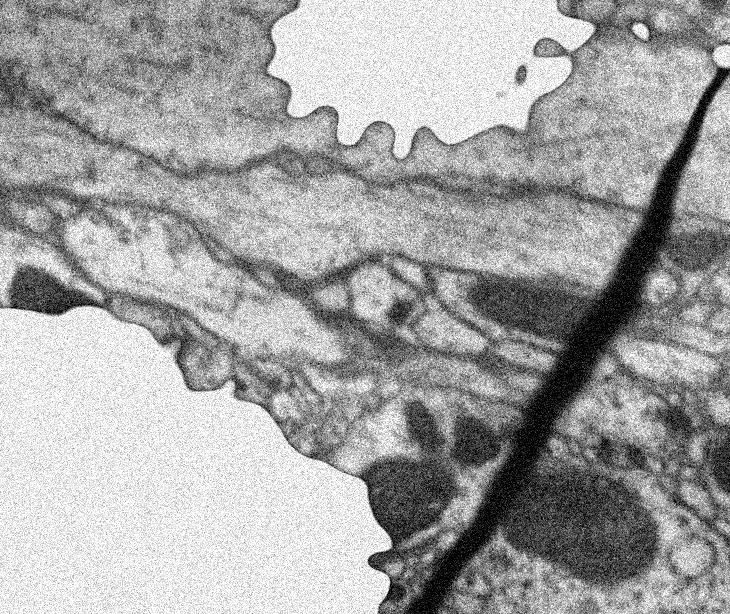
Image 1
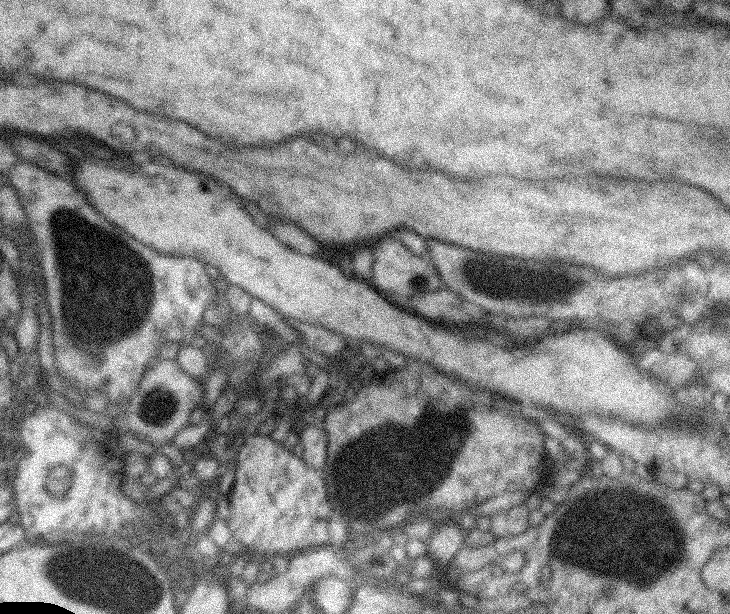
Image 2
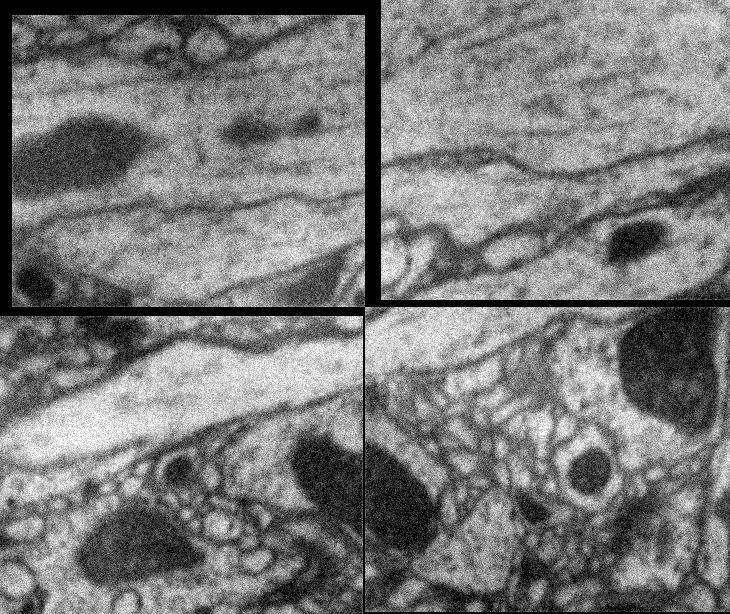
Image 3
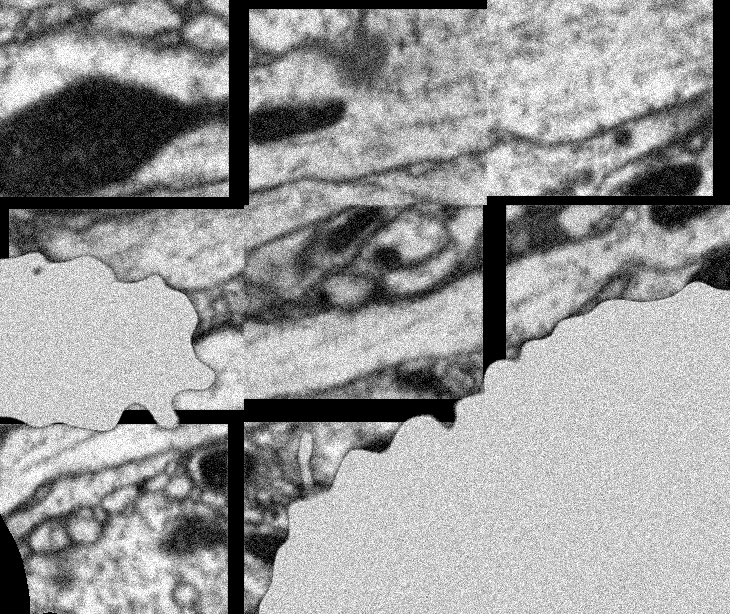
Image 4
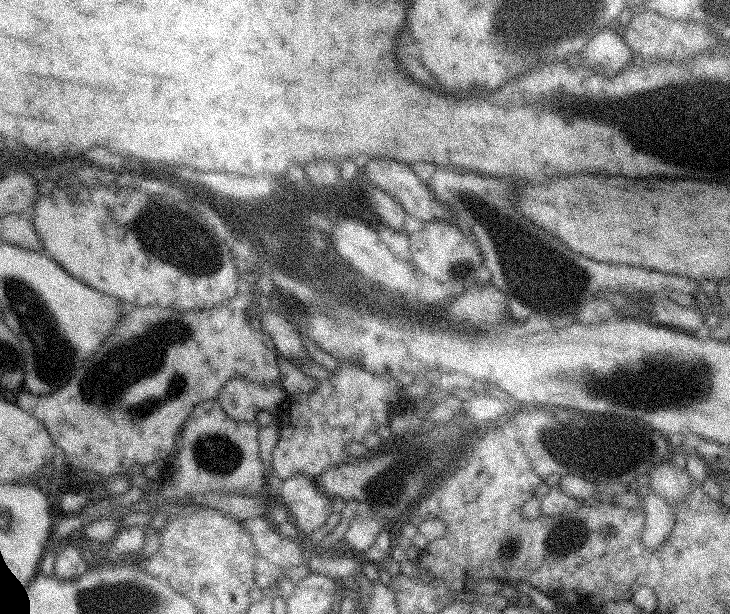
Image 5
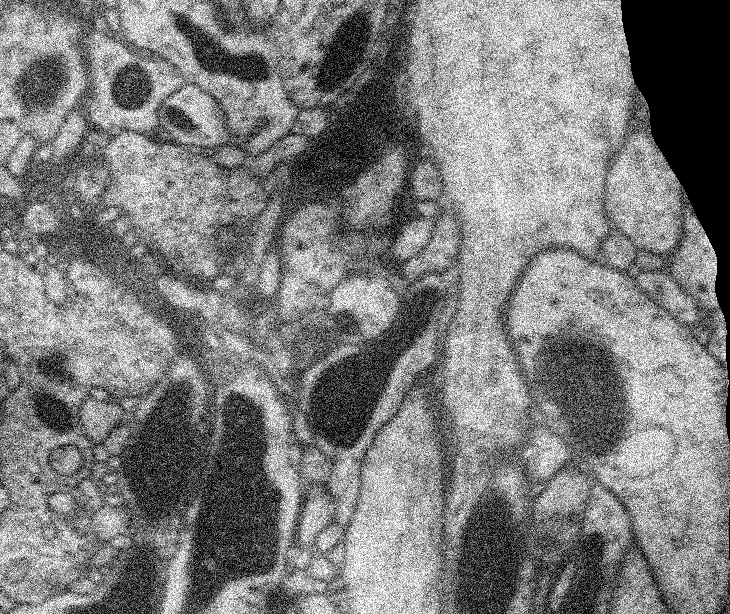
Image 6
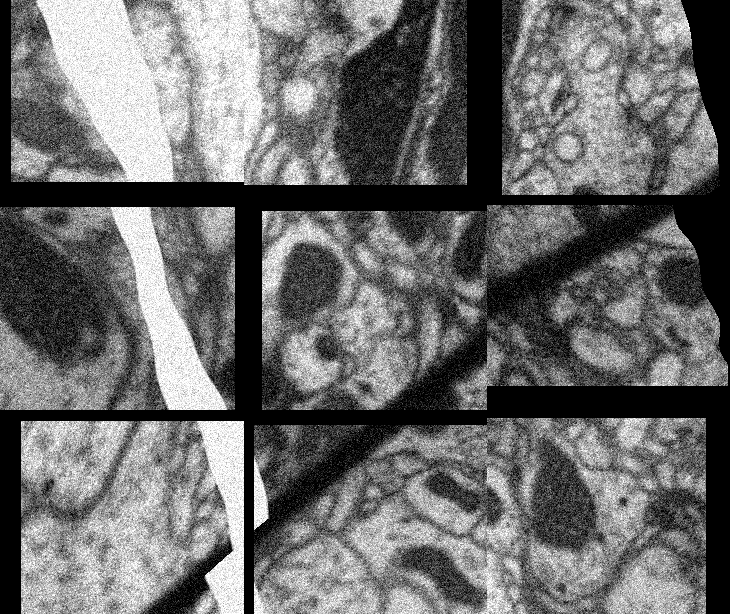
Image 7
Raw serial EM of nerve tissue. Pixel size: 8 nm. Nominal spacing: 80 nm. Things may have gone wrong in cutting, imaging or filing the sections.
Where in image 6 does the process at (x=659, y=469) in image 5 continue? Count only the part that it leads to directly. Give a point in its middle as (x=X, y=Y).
(x=108, y=521)

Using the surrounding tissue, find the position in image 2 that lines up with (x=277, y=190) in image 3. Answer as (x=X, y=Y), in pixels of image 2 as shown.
(x=513, y=167)

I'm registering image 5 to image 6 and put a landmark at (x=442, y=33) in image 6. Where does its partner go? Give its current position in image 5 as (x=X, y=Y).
(x=189, y=136)

